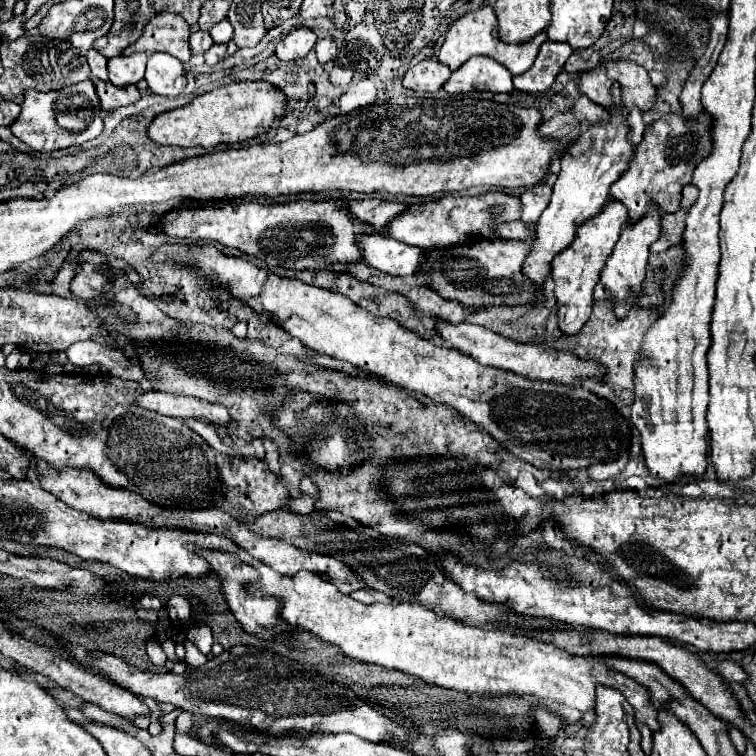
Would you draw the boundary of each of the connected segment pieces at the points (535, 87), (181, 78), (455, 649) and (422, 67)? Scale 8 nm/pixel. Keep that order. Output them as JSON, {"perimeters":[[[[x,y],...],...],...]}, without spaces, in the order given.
{"perimeters":[[[[546,41],[538,51],[538,57],[532,69],[528,69],[524,75],[514,77],[514,89],[524,91],[524,93],[540,93],[540,91],[550,89],[556,75],[560,73],[560,69],[564,67],[566,59],[572,53],[574,53],[572,47],[564,43]]],[[[152,53],[148,57],[146,81],[152,93],[178,97],[186,87],[186,71],[176,57],[168,53]]],[[[260,561],[254,567],[262,573],[262,579],[248,585],[248,591],[262,591],[282,601],[282,619],[292,627],[314,633],[326,643],[340,647],[348,657],[376,663],[388,669],[398,669],[410,675],[434,683],[440,687],[468,691],[468,693],[528,693],[538,699],[550,699],[586,713],[594,709],[596,685],[618,687],[636,711],[636,721],[646,723],[652,731],[658,727],[658,709],[650,701],[650,693],[644,685],[610,669],[598,659],[570,657],[566,651],[552,647],[550,643],[538,643],[524,635],[512,635],[500,629],[480,629],[456,623],[456,619],[440,617],[412,603],[372,603],[364,605],[354,601],[328,583],[320,575],[302,569],[294,577],[280,575]]],[[[424,59],[416,67],[412,67],[404,75],[404,87],[412,91],[428,91],[434,93],[438,91],[448,79],[450,79],[450,69],[438,61]]]]}

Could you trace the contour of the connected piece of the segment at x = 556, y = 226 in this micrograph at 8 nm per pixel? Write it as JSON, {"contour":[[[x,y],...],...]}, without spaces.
{"contour":[[[612,87],[614,107],[608,107],[610,119],[606,123],[600,123],[596,127],[590,127],[584,135],[580,135],[566,151],[566,157],[562,157],[562,171],[556,179],[556,185],[552,189],[550,205],[544,209],[540,219],[536,221],[536,235],[530,249],[530,255],[526,257],[522,265],[522,273],[538,287],[542,289],[546,279],[550,277],[550,265],[552,259],[570,247],[570,243],[576,237],[576,229],[586,223],[586,219],[592,219],[598,215],[608,201],[610,185],[622,175],[622,171],[628,167],[628,161],[634,153],[632,143],[628,141],[628,127],[626,127],[626,111],[620,103],[620,87]]]}

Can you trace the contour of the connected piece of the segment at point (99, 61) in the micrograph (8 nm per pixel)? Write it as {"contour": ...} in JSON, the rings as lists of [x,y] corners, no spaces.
{"contour":[[[90,49],[88,55],[86,55],[86,59],[88,59],[88,65],[90,65],[90,69],[92,69],[92,75],[98,77],[98,79],[102,79],[102,81],[106,81],[106,79],[108,79],[106,57],[100,55],[96,49]]]}

